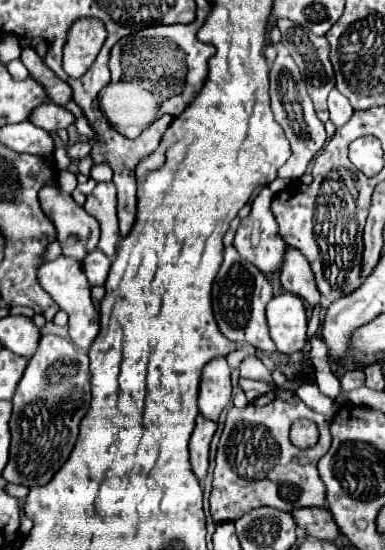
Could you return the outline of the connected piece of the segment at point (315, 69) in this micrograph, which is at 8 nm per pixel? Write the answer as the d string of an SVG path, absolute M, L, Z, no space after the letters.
M278 19L276 25L278 25L280 33L282 33L282 45L288 47L292 59L296 61L296 65L298 65L302 77L304 77L306 83L308 83L308 95L312 97L312 103L314 103L316 113L318 113L318 119L320 119L322 123L326 123L326 121L328 121L326 97L328 97L328 93L330 93L332 87L334 87L334 71L332 71L332 63L330 63L330 59L328 59L330 45L328 45L326 37L316 37L316 35L312 35L312 31L300 27L300 25L296 25L296 23L292 23L290 19Z

